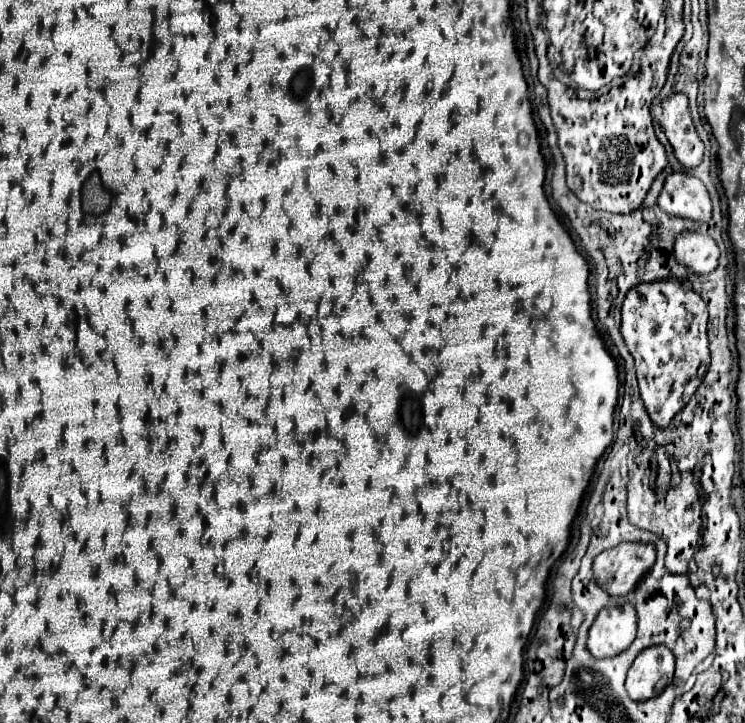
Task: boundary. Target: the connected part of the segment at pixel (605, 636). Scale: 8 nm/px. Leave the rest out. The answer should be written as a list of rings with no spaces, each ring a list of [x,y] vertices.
[[[629,603],[603,609],[589,629],[587,651],[595,659],[609,659],[623,653],[635,639],[635,617],[635,609]]]

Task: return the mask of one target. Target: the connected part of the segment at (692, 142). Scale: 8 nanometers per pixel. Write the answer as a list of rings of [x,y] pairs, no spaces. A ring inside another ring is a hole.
[[[673,93],[663,103],[661,127],[675,151],[675,157],[685,169],[693,169],[703,159],[703,143],[693,127],[687,97],[681,93]]]

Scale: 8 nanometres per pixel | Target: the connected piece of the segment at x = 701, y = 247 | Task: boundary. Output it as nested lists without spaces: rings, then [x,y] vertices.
[[[697,231],[683,233],[675,241],[675,259],[695,275],[709,275],[717,269],[719,247],[709,235]]]

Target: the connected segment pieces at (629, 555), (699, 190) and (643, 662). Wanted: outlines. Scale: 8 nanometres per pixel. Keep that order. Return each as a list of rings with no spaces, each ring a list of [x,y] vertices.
[[[621,543],[593,561],[595,583],[609,597],[625,597],[655,565],[655,547],[647,543]]]
[[[687,173],[669,175],[661,195],[659,209],[667,215],[707,223],[711,219],[711,199],[703,183]]]
[[[653,645],[643,649],[635,657],[627,673],[625,689],[629,697],[639,703],[659,695],[671,683],[673,669],[675,669],[675,661],[667,647]]]

